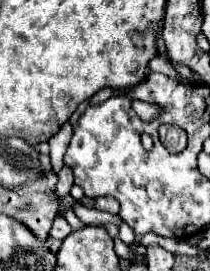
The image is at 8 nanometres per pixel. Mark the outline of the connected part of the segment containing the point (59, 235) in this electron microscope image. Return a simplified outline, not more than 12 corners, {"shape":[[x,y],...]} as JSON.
{"shape":[[57,216],[51,238],[65,240],[73,228],[63,216]]}

